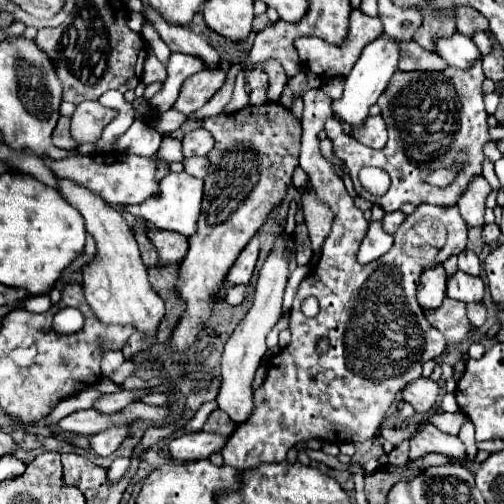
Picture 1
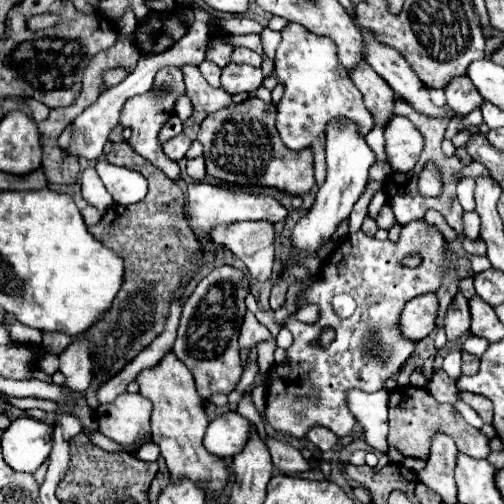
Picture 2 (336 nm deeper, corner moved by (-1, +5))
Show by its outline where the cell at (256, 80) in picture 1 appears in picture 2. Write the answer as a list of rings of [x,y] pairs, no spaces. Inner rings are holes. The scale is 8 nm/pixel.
[[[236,48],[232,54],[232,62],[240,62],[240,64],[250,64],[250,66],[260,66],[262,64],[262,56],[250,48]]]

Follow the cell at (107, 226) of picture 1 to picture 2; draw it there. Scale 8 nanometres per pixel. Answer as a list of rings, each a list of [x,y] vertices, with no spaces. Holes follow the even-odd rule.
[[[168,352],[154,368],[146,368],[136,376],[136,382],[140,386],[140,394],[148,398],[154,404],[152,410],[152,442],[160,446],[160,452],[166,460],[166,466],[172,474],[172,478],[192,478],[196,482],[202,482],[206,488],[206,494],[218,498],[224,484],[228,482],[228,468],[226,464],[212,456],[204,444],[204,432],[208,428],[208,418],[204,414],[204,402],[200,402],[200,396],[194,388],[192,372],[176,360],[174,352]]]

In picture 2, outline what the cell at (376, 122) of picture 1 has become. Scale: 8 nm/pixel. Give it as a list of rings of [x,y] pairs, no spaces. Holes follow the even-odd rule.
[[[392,116],[384,128],[388,164],[396,172],[410,172],[422,152],[422,136],[404,116]]]

